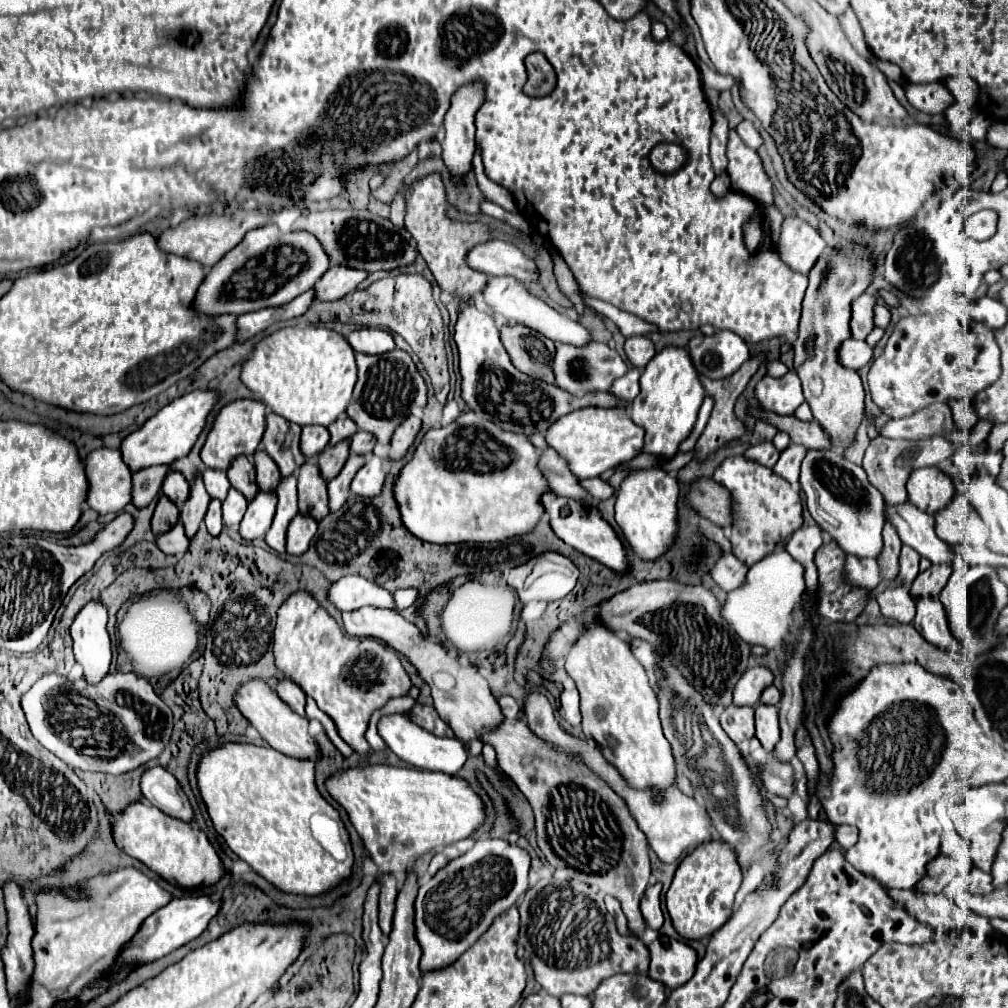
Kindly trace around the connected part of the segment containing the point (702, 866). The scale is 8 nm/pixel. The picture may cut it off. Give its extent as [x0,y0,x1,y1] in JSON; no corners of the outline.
[665,841,741,941]

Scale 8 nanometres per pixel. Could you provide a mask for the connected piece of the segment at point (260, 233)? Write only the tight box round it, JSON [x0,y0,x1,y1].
[197,223,331,315]

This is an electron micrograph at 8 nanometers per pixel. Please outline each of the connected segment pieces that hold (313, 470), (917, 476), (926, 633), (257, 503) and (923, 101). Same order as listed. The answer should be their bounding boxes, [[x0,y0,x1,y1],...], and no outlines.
[[299,463,327,521],[907,467,955,515],[913,597,959,651],[239,491,277,543],[905,83,957,115]]

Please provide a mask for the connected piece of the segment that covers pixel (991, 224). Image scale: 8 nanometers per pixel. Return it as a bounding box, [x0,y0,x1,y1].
[965,211,997,241]

